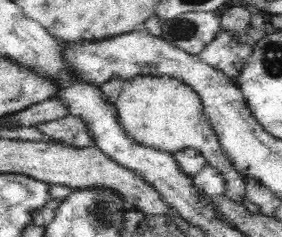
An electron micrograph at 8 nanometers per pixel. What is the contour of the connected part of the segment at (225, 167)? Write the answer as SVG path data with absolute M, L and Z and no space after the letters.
M135 78L126 81L123 85L115 105L118 123L126 135L133 138L133 142L169 153L185 148L199 150L205 156L207 164L212 165L223 174L223 180L225 180L223 197L233 200L237 204L244 204L246 199L245 178L241 172L233 169L229 158L222 153L213 125L205 114L203 102L191 87L187 87L179 79L173 78Z

